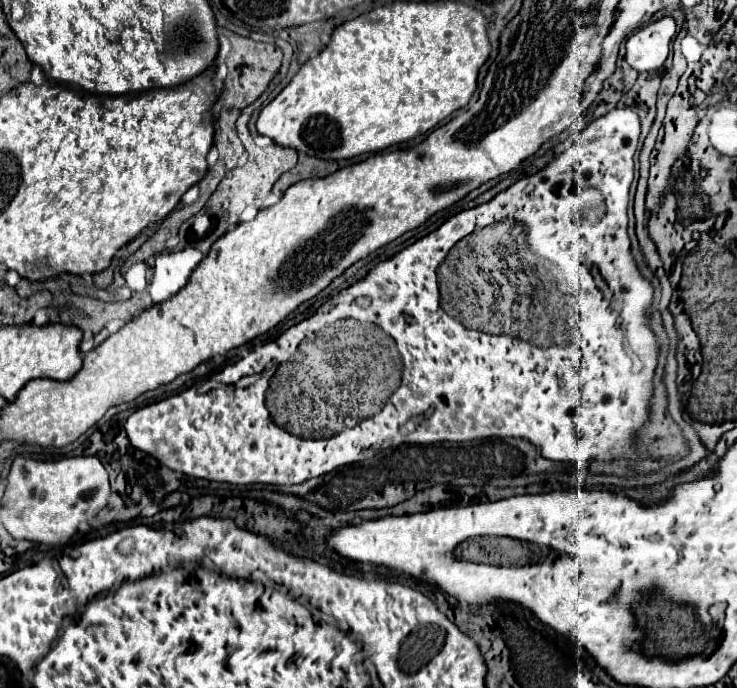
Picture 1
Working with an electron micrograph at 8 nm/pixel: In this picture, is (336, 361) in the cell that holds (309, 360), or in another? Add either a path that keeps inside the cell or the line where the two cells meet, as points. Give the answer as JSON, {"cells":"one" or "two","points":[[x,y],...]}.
{"cells":"one","points":[[322,356]]}

